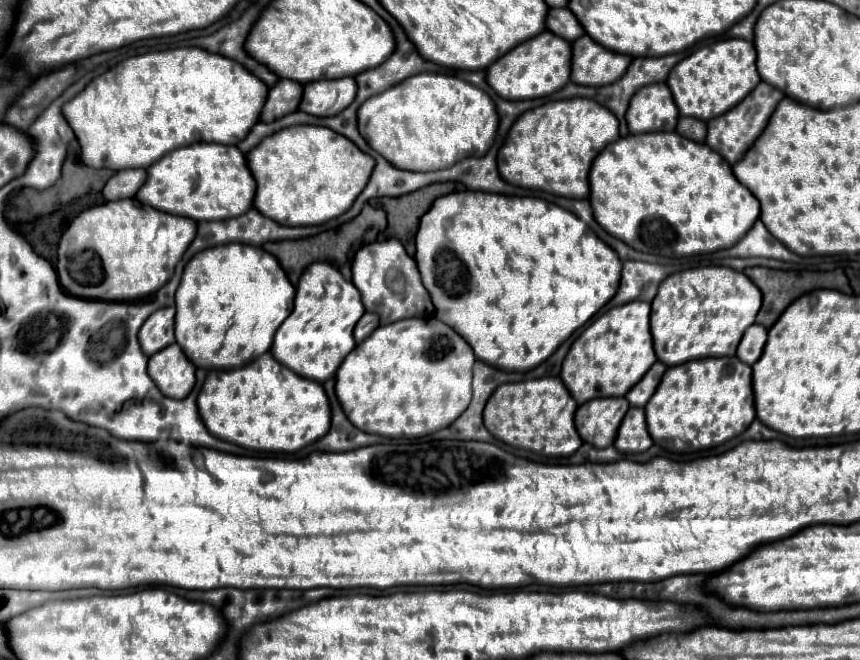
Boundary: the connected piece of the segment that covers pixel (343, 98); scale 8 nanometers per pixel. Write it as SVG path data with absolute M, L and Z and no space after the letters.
M351 76L309 82L303 88L299 110L313 116L335 116L353 102L353 96L357 96L357 84L353 84Z

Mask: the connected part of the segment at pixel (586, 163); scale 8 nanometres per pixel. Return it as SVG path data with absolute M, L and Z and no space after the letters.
M571 98L545 102L543 106L521 114L513 124L497 156L499 174L515 186L565 198L587 198L589 168L601 148L613 140L619 140L619 120L609 108L595 100Z

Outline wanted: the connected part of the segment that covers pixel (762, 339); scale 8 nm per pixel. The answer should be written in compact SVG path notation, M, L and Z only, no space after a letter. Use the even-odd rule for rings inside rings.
M753 324L745 330L741 344L737 348L737 358L745 364L755 364L763 354L763 346L767 342L767 330L761 324Z

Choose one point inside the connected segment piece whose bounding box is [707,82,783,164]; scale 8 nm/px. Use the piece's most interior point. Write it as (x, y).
(732, 134)

